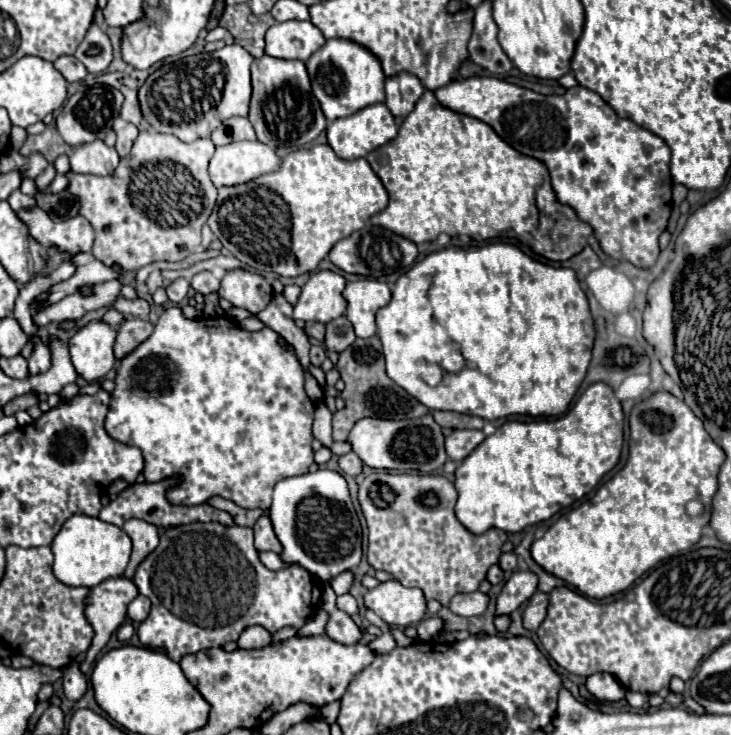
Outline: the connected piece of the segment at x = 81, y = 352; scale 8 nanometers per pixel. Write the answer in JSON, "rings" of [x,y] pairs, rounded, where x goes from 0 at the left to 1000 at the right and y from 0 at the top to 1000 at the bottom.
{"rings":[[[137,435],[120,438],[96,460],[93,479],[109,514],[118,520],[137,520],[156,501],[156,460],[159,446]]]}

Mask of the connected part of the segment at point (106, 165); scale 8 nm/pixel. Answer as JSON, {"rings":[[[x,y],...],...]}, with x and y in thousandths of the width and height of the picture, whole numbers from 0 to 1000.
{"rings":[[[140,190],[112,196],[96,212],[96,229],[109,237],[148,239],[161,226],[161,207],[153,199],[145,199]]]}

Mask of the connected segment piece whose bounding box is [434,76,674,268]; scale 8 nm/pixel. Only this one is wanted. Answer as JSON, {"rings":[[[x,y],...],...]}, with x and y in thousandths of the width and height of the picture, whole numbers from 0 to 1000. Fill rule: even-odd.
{"rings":[[[643,103],[624,106],[613,117],[596,120],[594,131],[605,144],[673,171],[676,180],[711,210],[744,220],[752,231],[761,272],[785,283],[793,299],[813,310],[813,321],[818,324],[826,346],[840,354],[862,356],[873,365],[895,362],[903,346],[900,321],[911,313],[917,297],[922,250],[917,239],[917,201],[908,190],[876,174],[865,163],[848,161],[815,125],[796,117],[777,120],[769,131],[741,131],[673,103]]]}

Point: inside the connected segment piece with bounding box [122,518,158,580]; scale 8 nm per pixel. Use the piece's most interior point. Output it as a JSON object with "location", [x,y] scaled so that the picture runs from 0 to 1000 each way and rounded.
{"location":[197,729]}

